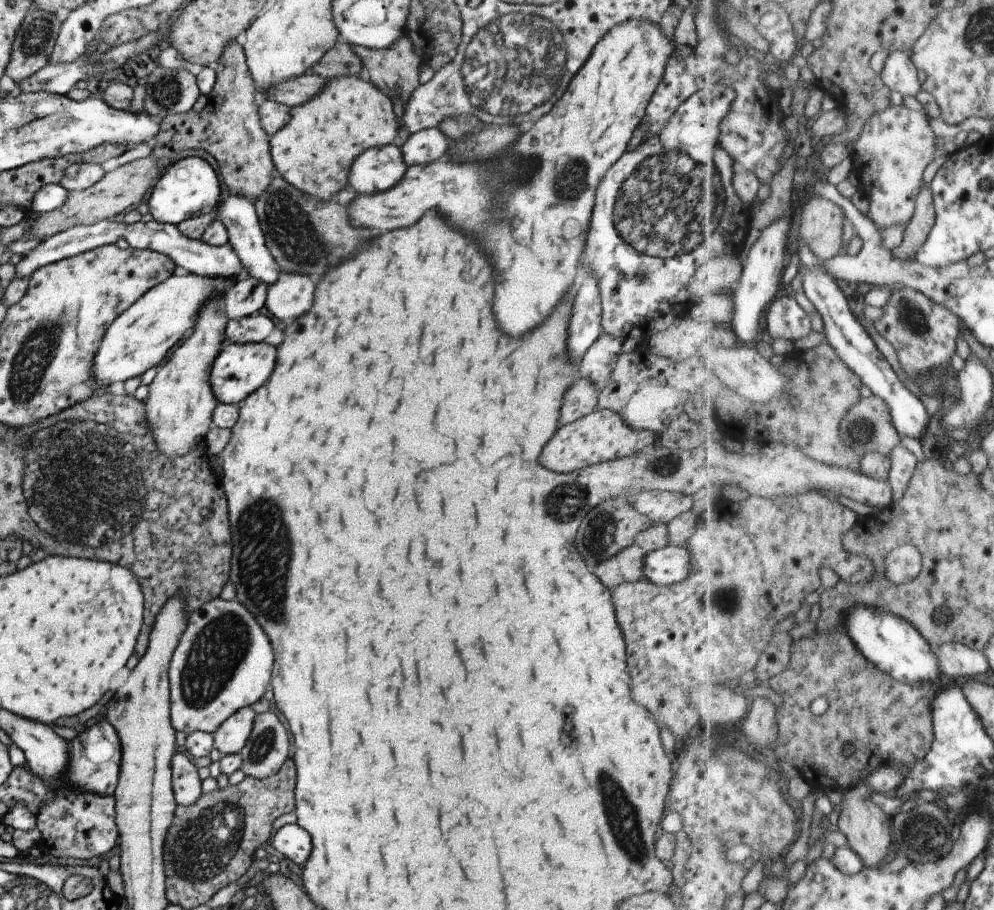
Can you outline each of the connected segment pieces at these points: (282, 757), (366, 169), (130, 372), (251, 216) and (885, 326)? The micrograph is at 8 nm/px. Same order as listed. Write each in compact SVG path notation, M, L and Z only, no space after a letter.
M274 712L257 714L241 754L246 776L267 779L274 776L290 754L290 738Z
M392 144L371 148L352 162L347 186L358 194L374 194L392 188L408 168L400 149Z
M177 272L164 282L144 293L108 327L93 360L91 380L103 388L140 377L148 368L158 366L168 350L180 343L195 327L199 312L205 305L225 292L236 282L234 277L203 277L188 272Z
M229 192L224 200L220 199L218 201L216 210L222 224L225 224L227 228L229 234L228 244L236 251L242 261L245 276L256 277L258 280L269 284L269 286L276 282L281 272L276 270L276 266L274 266L275 260L265 242L265 236L255 211L255 204L242 193Z
M897 286L893 288L890 302L884 306L884 316L878 319L875 328L892 342L908 377L916 380L918 374L926 370L950 365L950 358L958 350L958 338L962 337L963 320L951 308L923 292Z

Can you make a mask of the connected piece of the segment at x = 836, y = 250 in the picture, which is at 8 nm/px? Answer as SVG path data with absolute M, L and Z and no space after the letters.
M814 196L804 206L801 236L823 260L840 255L844 246L846 212L841 204L822 196Z

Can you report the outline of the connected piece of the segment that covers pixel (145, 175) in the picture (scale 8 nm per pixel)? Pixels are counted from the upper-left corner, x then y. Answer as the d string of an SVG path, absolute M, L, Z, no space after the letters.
M150 155L145 159L138 159L125 165L119 166L114 170L108 171L95 185L81 191L69 191L65 203L56 210L41 213L36 217L33 213L30 218L27 230L29 239L38 238L43 240L44 236L52 236L56 233L68 230L76 225L93 225L94 223L108 220L124 212L126 208L136 206L138 201L147 200L148 194L153 184L159 176L166 170L160 169L157 160Z

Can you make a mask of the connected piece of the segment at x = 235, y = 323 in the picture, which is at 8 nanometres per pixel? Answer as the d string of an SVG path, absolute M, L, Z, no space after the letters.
M262 312L241 319L230 319L225 328L226 341L238 344L259 343L274 330L274 322Z

